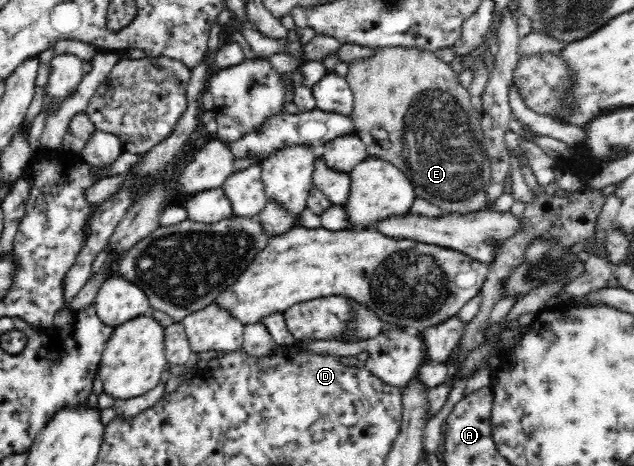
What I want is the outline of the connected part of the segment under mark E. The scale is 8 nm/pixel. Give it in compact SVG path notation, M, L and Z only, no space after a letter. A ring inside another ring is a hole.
M379 47L374 49L375 53L364 59L358 59L349 63L349 69L345 79L349 82L351 91L353 92L353 111L350 114L353 120L356 133L364 141L367 146L367 153L369 157L382 159L386 162L392 163L394 166L408 176L408 180L414 186L414 192L420 198L426 198L432 204L447 210L447 212L466 214L469 212L476 212L486 207L486 188L490 182L491 169L488 153L485 151L483 131L481 130L481 114L474 111L472 103L470 102L469 92L466 88L458 82L458 77L454 70L448 63L442 61L433 54L433 51L421 51L417 48L404 48L404 47ZM374 128L383 128L388 132L391 147L389 149L382 149L372 137L371 133Z

